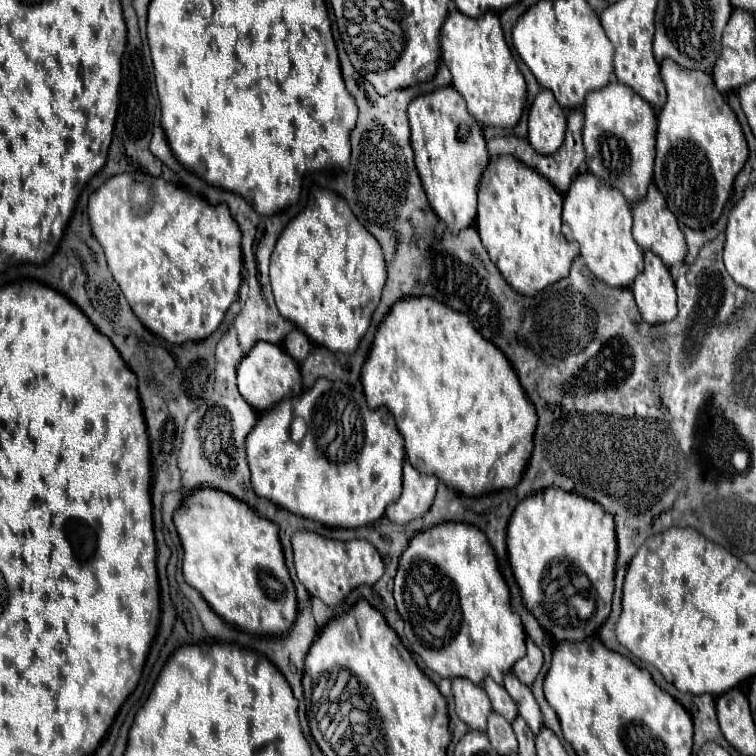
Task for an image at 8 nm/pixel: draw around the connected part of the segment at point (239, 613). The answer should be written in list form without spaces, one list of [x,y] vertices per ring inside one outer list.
[[[198,488],[198,492],[190,494],[174,512],[174,524],[184,548],[184,580],[202,594],[224,622],[258,636],[286,636],[290,632],[298,614],[298,600],[284,562],[282,544],[278,540],[278,526],[272,520],[258,516],[244,502],[234,500],[234,496],[226,496],[226,492]]]

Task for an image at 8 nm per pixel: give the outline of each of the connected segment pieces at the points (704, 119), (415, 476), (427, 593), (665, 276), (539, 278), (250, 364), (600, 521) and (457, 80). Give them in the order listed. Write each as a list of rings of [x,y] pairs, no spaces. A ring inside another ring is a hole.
[[[674,60],[660,66],[668,102],[658,116],[654,182],[676,218],[694,230],[712,226],[730,196],[736,174],[748,160],[748,144],[732,108],[722,100],[710,74],[686,70]]]
[[[410,462],[404,464],[404,490],[402,496],[386,508],[386,518],[396,524],[408,524],[422,518],[434,500],[438,478],[430,474],[420,474]]]
[[[446,522],[446,524],[440,524],[440,526],[434,526],[432,530],[426,530],[422,534],[418,534],[414,540],[410,540],[408,548],[404,550],[404,554],[400,556],[400,566],[398,566],[398,574],[396,574],[396,580],[394,580],[394,598],[396,598],[396,604],[398,604],[398,612],[402,616],[402,620],[406,622],[404,624],[404,636],[406,640],[410,642],[410,648],[416,656],[420,656],[424,660],[424,664],[434,670],[436,674],[440,674],[442,678],[466,678],[470,680],[472,684],[480,686],[484,682],[486,676],[492,676],[494,682],[498,682],[502,686],[502,676],[506,672],[512,670],[514,662],[518,658],[524,656],[526,652],[526,634],[524,634],[524,626],[522,626],[522,620],[520,616],[512,610],[510,606],[510,590],[498,570],[498,562],[496,562],[496,556],[494,556],[494,550],[490,548],[490,542],[486,540],[486,536],[482,536],[482,532],[478,532],[478,528],[474,526],[468,526],[468,524],[462,524],[462,522]]]
[[[644,252],[646,268],[636,276],[632,294],[636,298],[636,306],[640,316],[648,324],[662,324],[676,318],[676,286],[668,272],[654,252]]]
[[[514,156],[490,160],[480,180],[476,230],[490,260],[516,292],[534,296],[568,276],[570,266],[578,256],[578,244],[568,242],[562,236],[560,216],[562,194],[552,184],[546,184],[538,172],[520,160],[514,160]]]
[[[254,344],[254,348],[244,356],[244,360],[238,366],[238,390],[242,398],[256,408],[256,412],[266,412],[280,404],[282,400],[292,400],[302,394],[302,378],[300,368],[290,356],[286,356],[286,350],[276,344]]]
[[[548,488],[522,500],[508,524],[508,558],[514,578],[522,590],[526,608],[536,616],[538,624],[558,642],[578,642],[598,632],[610,614],[616,568],[616,532],[614,518],[602,510],[598,502],[582,498],[560,488]]]
[[[462,12],[448,14],[448,18],[442,26],[442,32],[440,32],[440,48],[442,48],[442,60],[452,72],[452,86],[464,96],[464,100],[468,104],[468,112],[474,114],[474,118],[478,122],[482,122],[484,126],[502,126],[502,128],[516,126],[522,116],[528,90],[526,90],[524,76],[520,74],[520,70],[518,70],[516,62],[512,60],[512,54],[506,46],[502,26],[500,26],[496,12],[486,12],[478,18],[464,16]]]

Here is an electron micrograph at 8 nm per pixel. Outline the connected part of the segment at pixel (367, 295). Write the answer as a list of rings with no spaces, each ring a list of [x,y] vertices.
[[[318,188],[310,194],[308,206],[280,234],[270,260],[270,282],[278,312],[302,330],[312,342],[332,352],[352,354],[370,326],[372,312],[380,302],[386,282],[386,262],[378,240],[358,222],[348,204],[334,192]]]

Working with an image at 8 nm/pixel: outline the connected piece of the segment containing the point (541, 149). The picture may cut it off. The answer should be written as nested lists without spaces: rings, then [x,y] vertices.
[[[540,90],[536,96],[528,126],[528,142],[538,154],[548,156],[562,146],[566,134],[566,114],[550,90]]]

